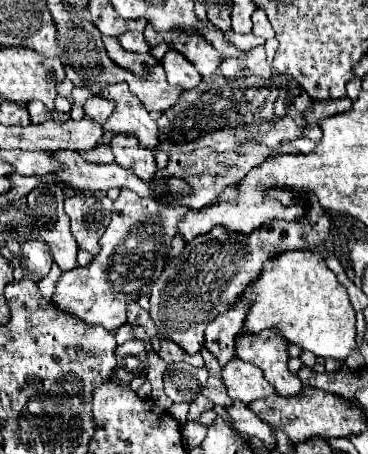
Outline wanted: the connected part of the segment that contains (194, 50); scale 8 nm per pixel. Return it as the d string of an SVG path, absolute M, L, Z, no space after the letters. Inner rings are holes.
M148 24L144 36L150 46L166 42L170 48L182 52L204 78L216 74L220 66L220 54L216 52L216 48L212 48L212 44L204 40L204 36L196 36L196 32L180 32L180 30L156 32L154 26Z

